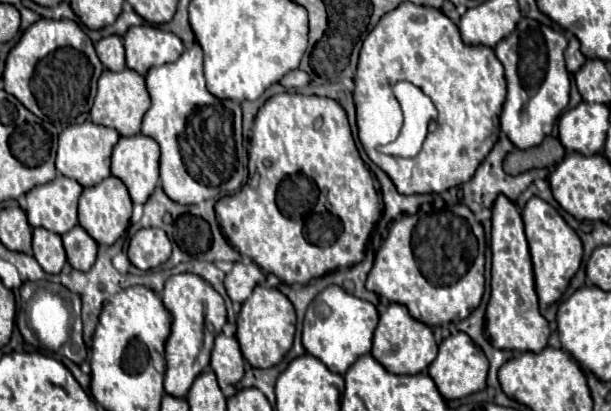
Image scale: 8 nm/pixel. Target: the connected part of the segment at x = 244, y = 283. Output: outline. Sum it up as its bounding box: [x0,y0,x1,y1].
[224,259,266,303]

